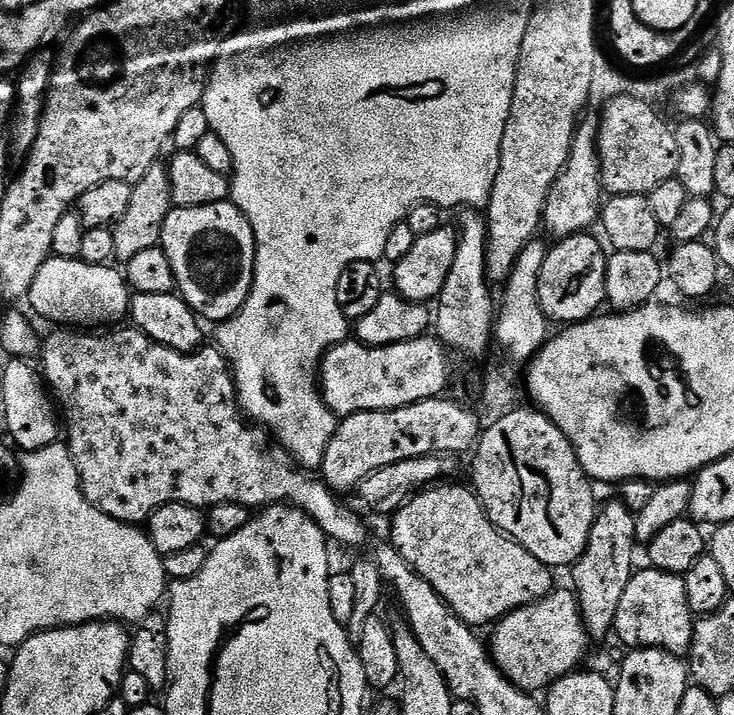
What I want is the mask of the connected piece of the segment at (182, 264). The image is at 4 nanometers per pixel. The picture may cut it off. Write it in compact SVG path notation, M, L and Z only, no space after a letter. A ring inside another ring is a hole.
M225 202L193 208L173 207L162 226L159 247L170 258L176 292L201 321L232 319L246 301L254 282L256 239L250 222L237 204Z

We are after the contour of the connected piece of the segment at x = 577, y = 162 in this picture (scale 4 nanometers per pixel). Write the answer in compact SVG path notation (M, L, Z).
M585 115L583 119L577 123L576 137L572 139L572 149L568 155L563 170L560 172L560 177L552 184L552 189L548 195L548 201L544 207L544 214L542 217L542 228L546 233L556 236L552 238L563 238L566 236L574 236L583 233L591 224L595 225L600 219L600 210L602 207L602 185L600 182L600 151L596 145L597 138L600 137L600 121L595 115Z

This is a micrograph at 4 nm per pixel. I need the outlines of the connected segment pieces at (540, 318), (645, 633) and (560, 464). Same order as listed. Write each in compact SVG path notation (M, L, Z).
M540 238L529 240L518 254L512 272L503 281L504 297L498 300L498 315L494 323L494 344L500 347L516 364L527 366L550 338L550 321L538 302L538 278L542 274L542 262L546 262L548 248Z
M651 566L633 571L630 582L622 594L622 602L618 602L618 614L614 636L622 643L628 644L629 649L634 648L660 648L664 652L673 652L675 656L683 657L692 646L692 630L694 627L694 614L686 598L686 586L683 575L675 572L663 572Z
M514 407L512 412L498 419L494 426L480 432L475 441L476 457L472 460L470 484L496 528L530 550L530 554L534 554L538 562L548 565L549 569L567 569L586 550L592 523L596 521L598 503L592 493L594 484L578 462L576 448L566 438L566 434L558 430L549 416L535 407L527 407Z

